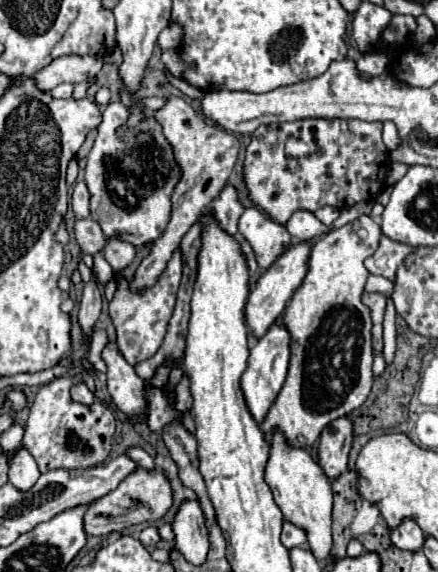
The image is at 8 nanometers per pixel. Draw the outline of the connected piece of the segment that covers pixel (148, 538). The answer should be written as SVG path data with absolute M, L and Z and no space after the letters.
M154 525L146 527L146 529L144 529L142 533L140 533L140 541L142 541L142 545L144 545L144 547L148 547L148 549L156 547L156 545L158 545L158 541L160 541L160 535L158 535L158 529L156 529Z

